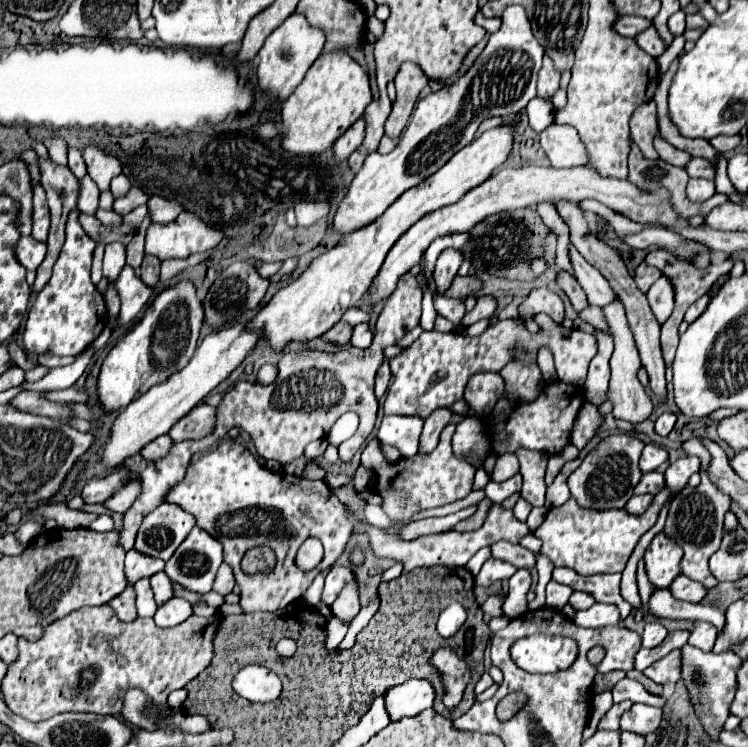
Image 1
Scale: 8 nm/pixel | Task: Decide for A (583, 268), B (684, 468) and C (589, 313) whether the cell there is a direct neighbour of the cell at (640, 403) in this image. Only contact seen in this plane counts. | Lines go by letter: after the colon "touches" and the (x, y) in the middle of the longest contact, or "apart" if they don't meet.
A: touches (609, 302)
B: apart
C: touches (604, 319)

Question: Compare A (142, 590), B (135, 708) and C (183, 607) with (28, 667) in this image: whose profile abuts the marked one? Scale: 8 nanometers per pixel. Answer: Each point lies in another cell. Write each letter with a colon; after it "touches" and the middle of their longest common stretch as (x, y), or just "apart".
A: touches (145, 616)
B: touches (126, 691)
C: touches (170, 626)

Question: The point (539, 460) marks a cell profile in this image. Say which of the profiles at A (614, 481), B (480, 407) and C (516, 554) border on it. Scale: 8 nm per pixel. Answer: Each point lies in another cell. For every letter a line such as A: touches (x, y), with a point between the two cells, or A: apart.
A: apart
B: apart
C: apart

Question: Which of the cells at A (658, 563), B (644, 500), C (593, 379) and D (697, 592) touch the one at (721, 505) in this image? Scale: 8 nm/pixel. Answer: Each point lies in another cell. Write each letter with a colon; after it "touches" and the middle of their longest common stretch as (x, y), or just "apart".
A: touches (679, 547)
B: apart
C: apart
D: touches (694, 580)

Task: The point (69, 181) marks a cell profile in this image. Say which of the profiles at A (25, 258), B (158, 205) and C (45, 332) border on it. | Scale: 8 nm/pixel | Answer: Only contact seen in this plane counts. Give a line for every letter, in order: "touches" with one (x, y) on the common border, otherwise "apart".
A: touches (44, 256)
B: apart
C: touches (59, 252)

